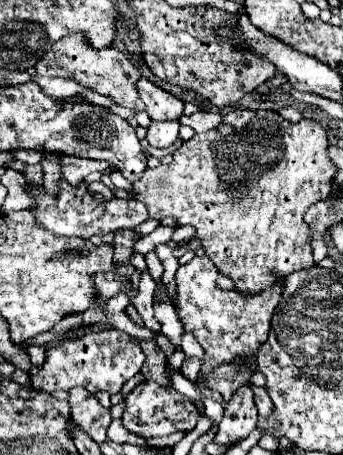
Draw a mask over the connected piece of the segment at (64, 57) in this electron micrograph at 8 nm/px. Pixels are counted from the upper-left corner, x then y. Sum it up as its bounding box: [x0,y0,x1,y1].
[35,34,141,110]

